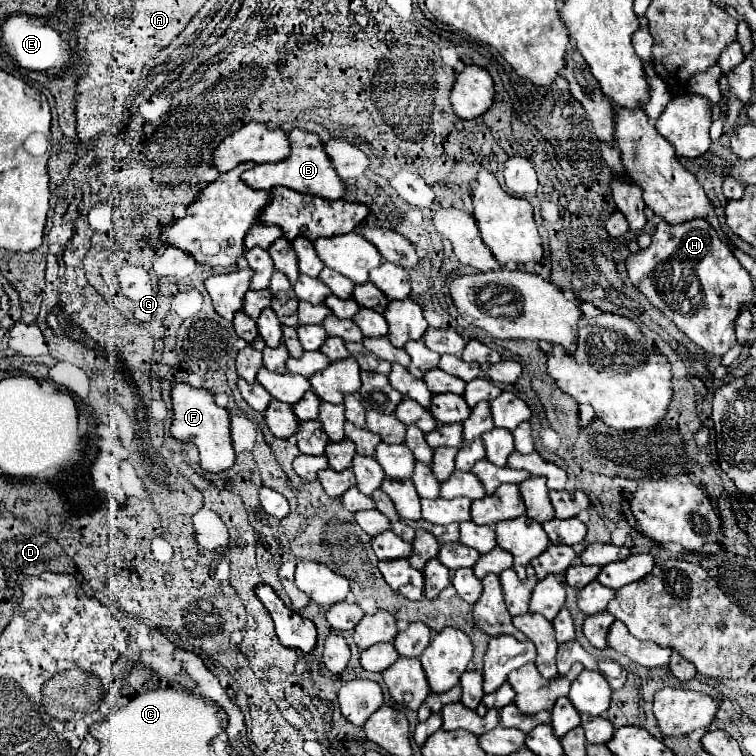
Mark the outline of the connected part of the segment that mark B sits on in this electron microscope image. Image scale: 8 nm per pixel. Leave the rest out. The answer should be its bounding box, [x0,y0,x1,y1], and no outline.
[241,128,345,200]

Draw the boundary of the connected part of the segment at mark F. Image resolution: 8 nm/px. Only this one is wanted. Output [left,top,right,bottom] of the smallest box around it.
[171,382,235,472]

